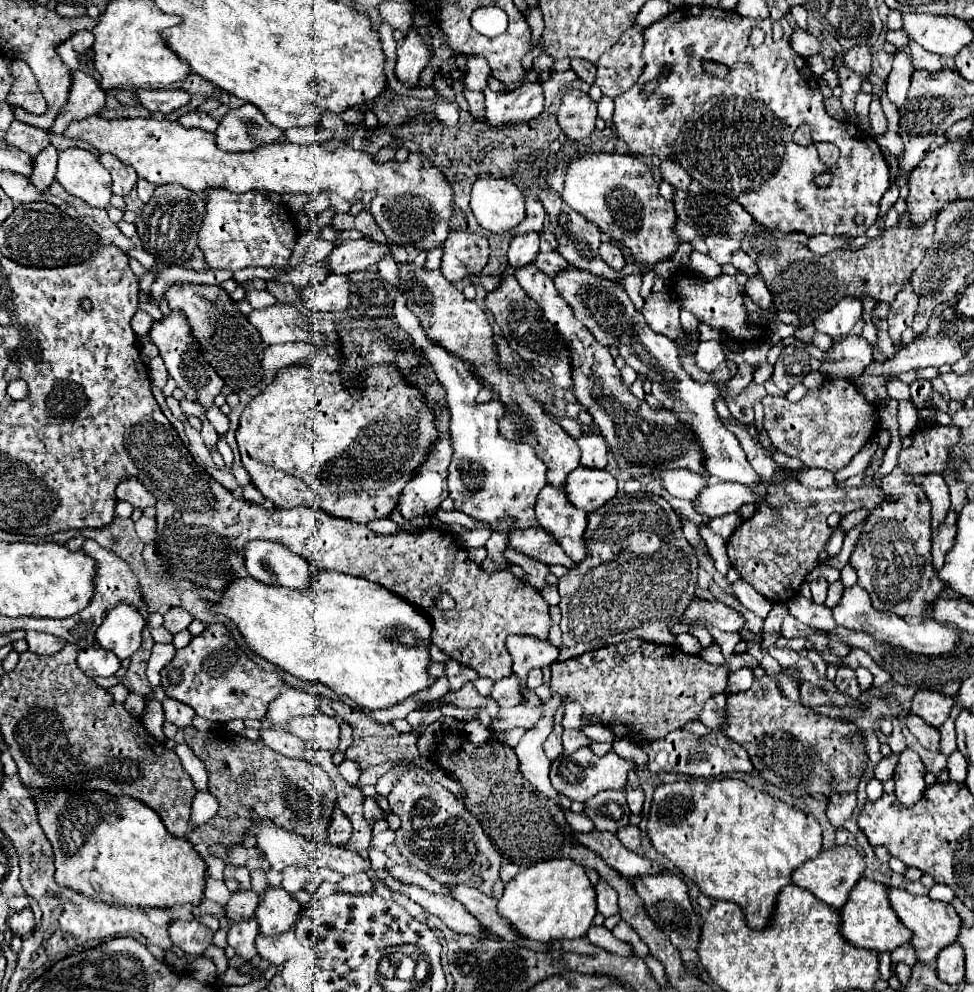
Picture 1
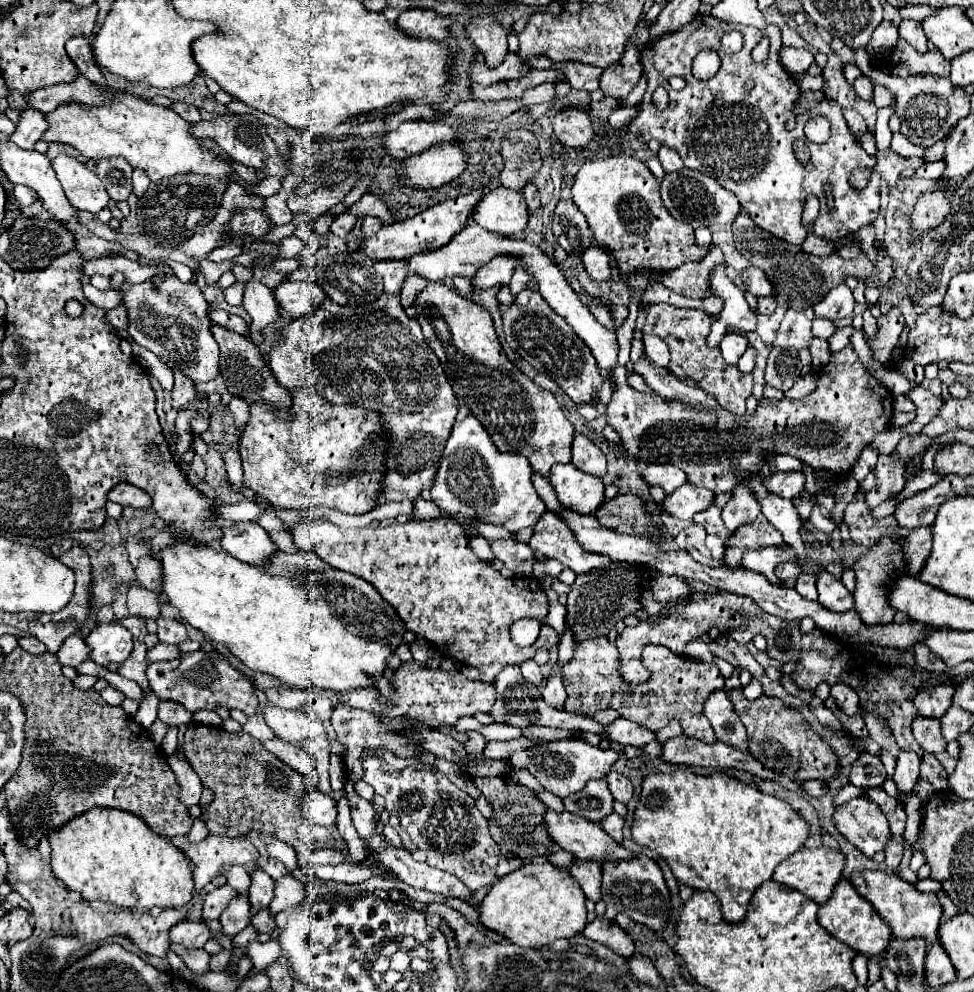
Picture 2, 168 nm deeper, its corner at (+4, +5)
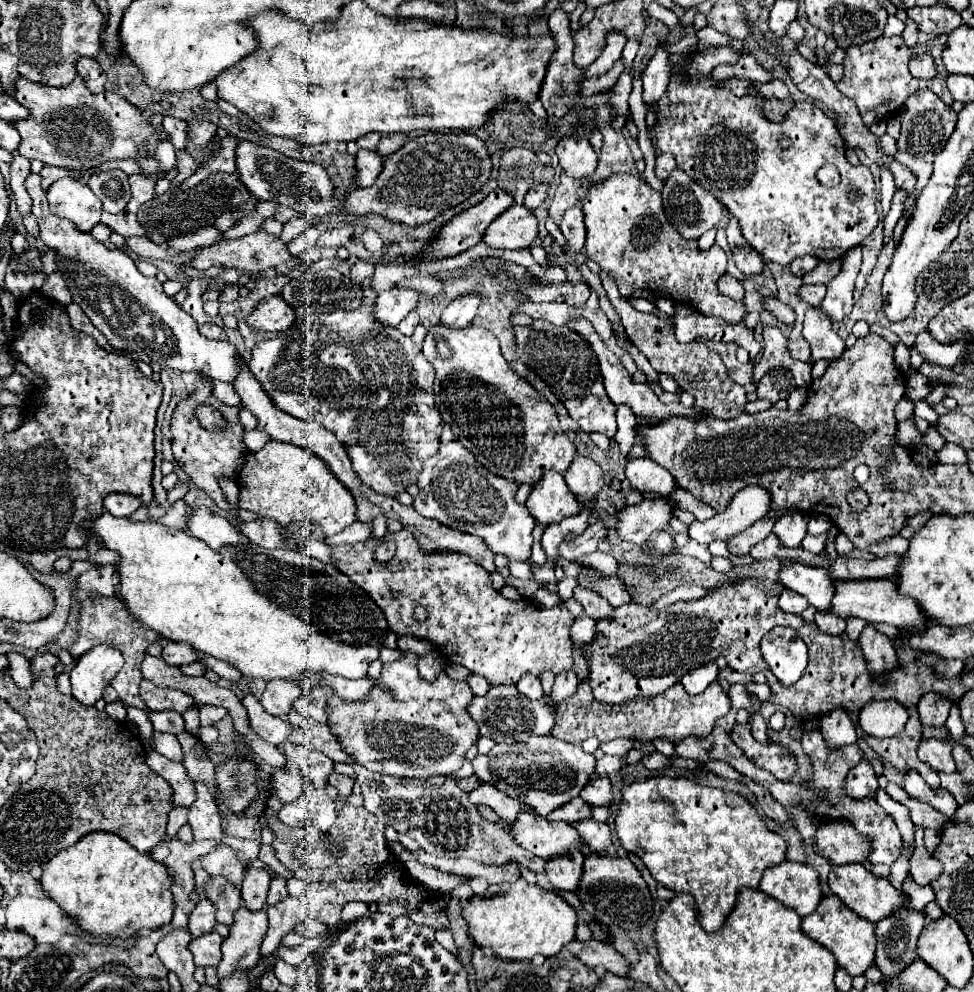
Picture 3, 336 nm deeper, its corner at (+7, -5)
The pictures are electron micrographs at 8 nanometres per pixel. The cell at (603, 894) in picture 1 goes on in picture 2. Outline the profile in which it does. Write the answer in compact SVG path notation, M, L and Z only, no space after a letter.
M576 860L568 870L574 876L574 880L580 884L588 900L592 902L602 900L602 864L600 862Z

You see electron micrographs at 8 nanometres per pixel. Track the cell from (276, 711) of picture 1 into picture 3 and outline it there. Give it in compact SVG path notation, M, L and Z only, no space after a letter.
M271 680L267 682L267 688L261 696L261 704L269 714L285 718L293 708L295 700L301 696L301 692L301 686L291 680Z

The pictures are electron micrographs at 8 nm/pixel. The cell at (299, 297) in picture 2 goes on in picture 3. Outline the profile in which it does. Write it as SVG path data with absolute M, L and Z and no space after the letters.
M267 296L247 316L247 324L261 332L285 332L295 320L295 312L281 296Z

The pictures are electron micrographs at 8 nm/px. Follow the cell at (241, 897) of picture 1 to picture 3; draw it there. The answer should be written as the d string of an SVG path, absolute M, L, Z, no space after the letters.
M201 900L195 910L189 914L189 930L193 938L203 936L213 930L215 926L215 904L211 900Z

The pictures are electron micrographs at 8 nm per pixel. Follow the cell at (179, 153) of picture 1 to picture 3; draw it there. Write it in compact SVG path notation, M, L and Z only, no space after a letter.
M75 76L71 84L59 88L33 84L29 80L17 80L13 98L21 106L29 108L27 118L11 122L21 134L17 152L21 152L21 156L27 160L41 160L43 164L67 170L87 170L97 168L107 160L133 158L139 160L141 168L147 174L153 174L159 166L153 156L137 156L139 144L147 144L149 152L153 154L159 142L155 128L143 118L143 114L115 92L103 90L101 94L91 94L81 76Z

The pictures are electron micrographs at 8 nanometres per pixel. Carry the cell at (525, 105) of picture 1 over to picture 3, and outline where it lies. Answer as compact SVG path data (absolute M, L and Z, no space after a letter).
M359 150L355 154L355 176L353 176L353 188L367 188L371 186L379 172L383 170L385 158L381 158L375 150Z

